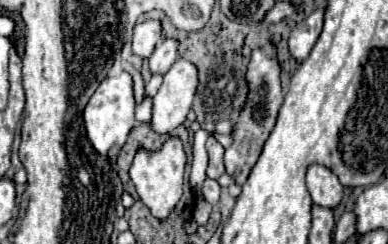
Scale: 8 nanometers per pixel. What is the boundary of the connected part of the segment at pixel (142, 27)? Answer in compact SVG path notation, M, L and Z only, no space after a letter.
M143 20L133 30L133 52L141 58L149 58L161 40L161 20Z

